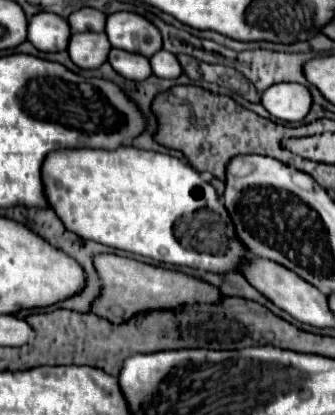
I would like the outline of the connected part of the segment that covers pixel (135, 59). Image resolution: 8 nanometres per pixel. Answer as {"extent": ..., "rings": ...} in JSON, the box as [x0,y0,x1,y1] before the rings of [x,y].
{"extent":[109,48,151,80],"rings":[[[111,48],[109,54],[109,64],[125,78],[129,80],[145,80],[149,78],[151,72],[151,64],[149,58],[141,56],[141,54],[133,54],[127,50],[119,50],[119,48]]]}

